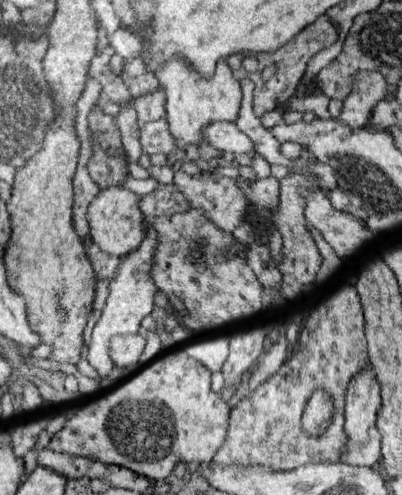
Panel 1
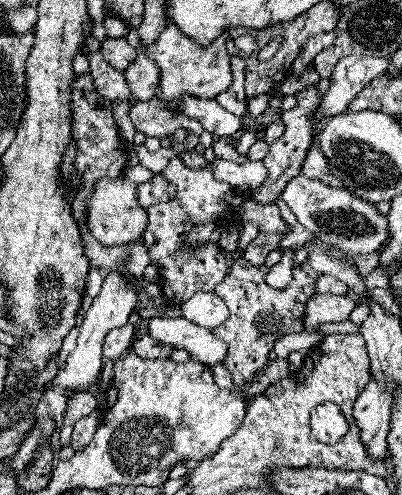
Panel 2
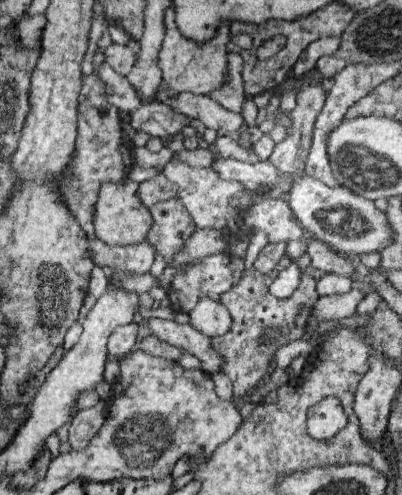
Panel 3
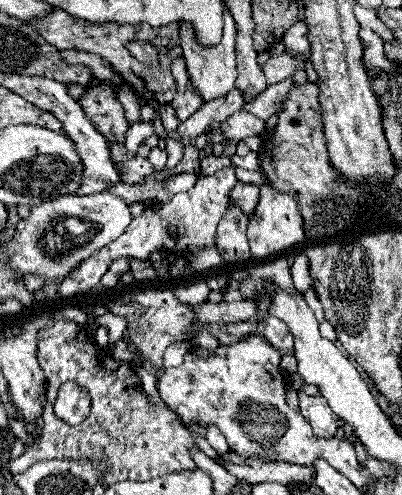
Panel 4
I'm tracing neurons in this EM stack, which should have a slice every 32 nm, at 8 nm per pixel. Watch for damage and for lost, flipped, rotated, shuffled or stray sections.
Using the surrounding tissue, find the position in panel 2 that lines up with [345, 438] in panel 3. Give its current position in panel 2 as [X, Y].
[349, 446]

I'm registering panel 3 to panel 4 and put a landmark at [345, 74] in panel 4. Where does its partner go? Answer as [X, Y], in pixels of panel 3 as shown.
[58, 61]

